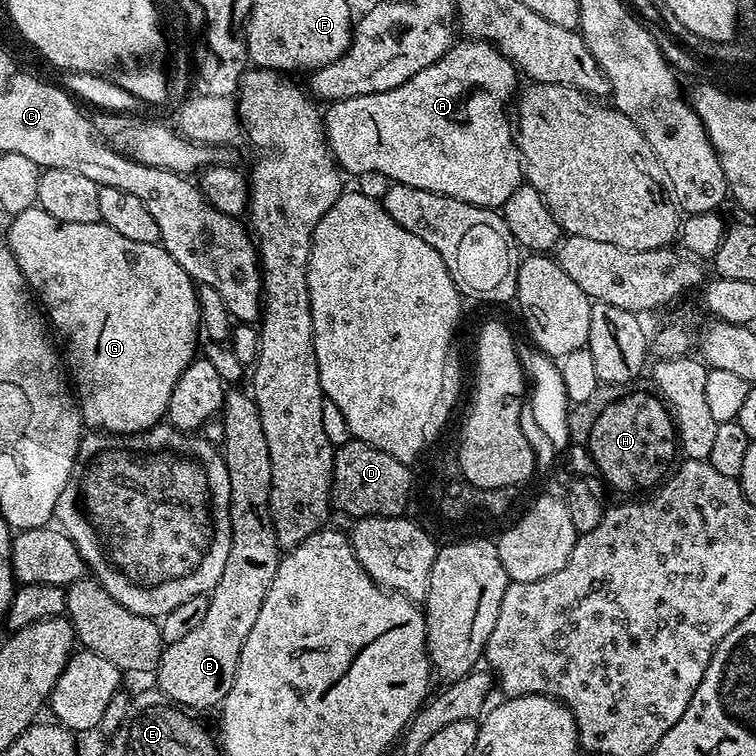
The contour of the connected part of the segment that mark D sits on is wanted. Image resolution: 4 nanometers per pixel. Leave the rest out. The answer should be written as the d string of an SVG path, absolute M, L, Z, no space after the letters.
M355 438L336 448L332 471L331 507L351 518L361 516L404 516L412 496L412 471L409 465L390 458L386 450L378 450Z

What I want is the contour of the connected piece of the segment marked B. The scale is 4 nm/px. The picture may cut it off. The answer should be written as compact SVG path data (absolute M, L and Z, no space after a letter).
M228 390L224 394L224 444L222 451L226 462L226 474L230 474L230 558L226 558L226 570L222 570L222 578L218 578L218 586L208 596L206 614L199 626L194 626L186 638L178 638L178 642L167 645L161 654L160 664L154 673L155 683L161 692L168 695L173 704L181 705L189 710L204 710L223 705L230 686L234 686L234 678L238 670L238 658L242 654L242 646L246 646L246 638L254 627L258 614L262 611L262 602L266 602L266 590L270 590L270 582L274 582L274 574L280 565L282 549L272 521L270 510L270 486L272 485L272 467L270 466L270 446L266 442L266 430L262 430L262 418L255 400L247 391Z

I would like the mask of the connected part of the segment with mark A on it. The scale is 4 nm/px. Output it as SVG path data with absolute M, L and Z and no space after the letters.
M464 38L461 41L461 44L460 41L453 43L448 52L442 54L442 58L438 58L438 62L434 62L426 70L418 70L418 74L414 74L414 78L410 78L410 82L402 82L402 86L394 86L394 90L382 90L382 94L362 94L358 98L338 100L331 105L330 151L332 159L340 165L341 169L349 177L355 178L367 172L377 172L382 174L385 181L388 182L414 186L418 190L430 190L439 196L458 198L458 202L466 202L474 206L495 208L497 210L503 209L506 198L510 198L510 194L514 194L514 190L518 190L518 186L525 183L524 163L520 161L520 152L516 149L514 124L510 119L510 105L518 92L518 83L516 84L518 70L487 40Z

